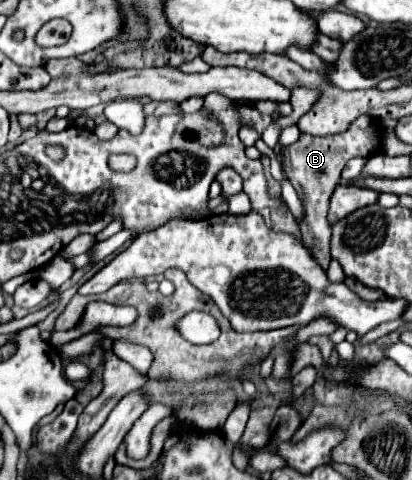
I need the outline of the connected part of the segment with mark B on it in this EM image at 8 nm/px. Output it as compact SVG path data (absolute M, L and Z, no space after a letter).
M360 116L360 120L356 120L356 124L352 124L352 128L348 128L348 132L336 134L336 136L324 136L324 138L302 134L296 144L282 148L284 174L288 176L290 184L296 188L296 192L302 198L302 204L306 208L306 220L302 222L302 228L300 228L304 242L308 248L314 250L314 256L324 270L330 264L330 258L328 258L330 224L326 218L330 196L332 196L336 184L340 182L340 174L342 174L346 162L356 156L370 156L372 152L378 152L380 144L382 144L382 132L378 130L378 124L370 116Z

